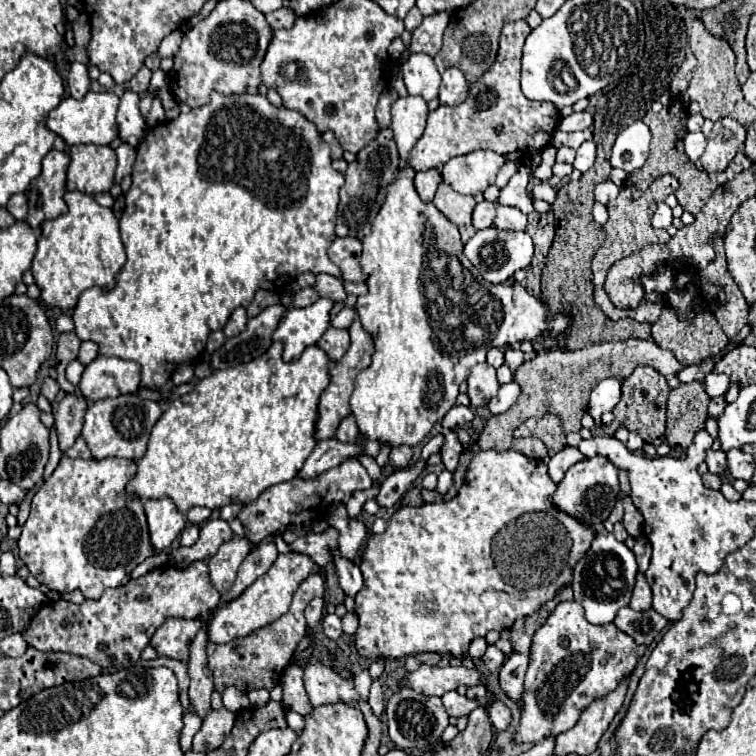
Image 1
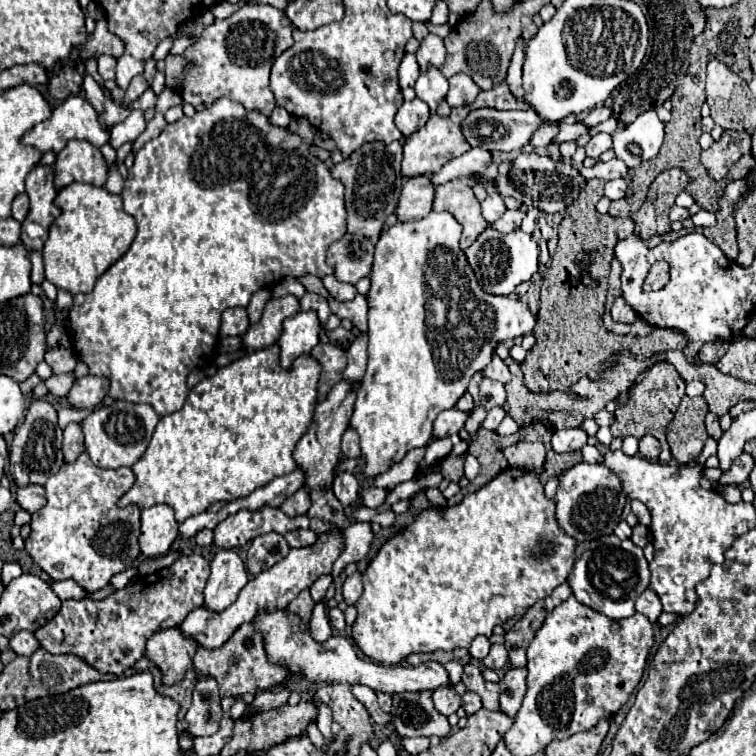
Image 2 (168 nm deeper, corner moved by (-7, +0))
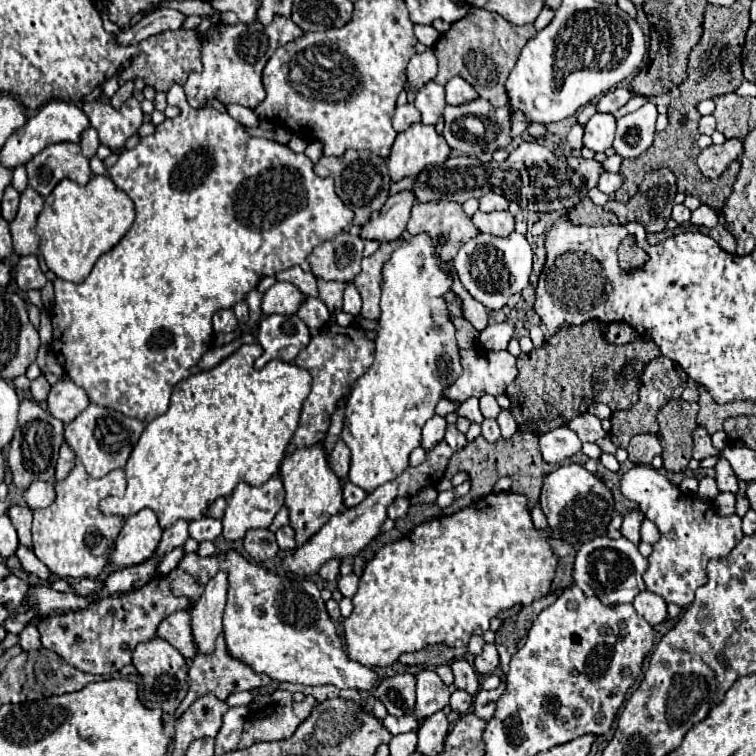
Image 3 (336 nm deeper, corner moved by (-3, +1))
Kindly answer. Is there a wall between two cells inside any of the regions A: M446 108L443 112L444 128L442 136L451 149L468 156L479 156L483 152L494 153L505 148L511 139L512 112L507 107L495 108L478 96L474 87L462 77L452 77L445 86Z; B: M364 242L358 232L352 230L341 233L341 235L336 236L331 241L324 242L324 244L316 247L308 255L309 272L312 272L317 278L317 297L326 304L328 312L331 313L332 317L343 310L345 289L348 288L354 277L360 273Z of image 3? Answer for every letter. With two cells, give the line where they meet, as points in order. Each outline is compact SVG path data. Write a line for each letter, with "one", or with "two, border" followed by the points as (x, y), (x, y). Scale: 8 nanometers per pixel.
A: two, border (478, 97), (463, 104), (446, 104)
B: two, border (317, 278), (345, 281), (348, 284)

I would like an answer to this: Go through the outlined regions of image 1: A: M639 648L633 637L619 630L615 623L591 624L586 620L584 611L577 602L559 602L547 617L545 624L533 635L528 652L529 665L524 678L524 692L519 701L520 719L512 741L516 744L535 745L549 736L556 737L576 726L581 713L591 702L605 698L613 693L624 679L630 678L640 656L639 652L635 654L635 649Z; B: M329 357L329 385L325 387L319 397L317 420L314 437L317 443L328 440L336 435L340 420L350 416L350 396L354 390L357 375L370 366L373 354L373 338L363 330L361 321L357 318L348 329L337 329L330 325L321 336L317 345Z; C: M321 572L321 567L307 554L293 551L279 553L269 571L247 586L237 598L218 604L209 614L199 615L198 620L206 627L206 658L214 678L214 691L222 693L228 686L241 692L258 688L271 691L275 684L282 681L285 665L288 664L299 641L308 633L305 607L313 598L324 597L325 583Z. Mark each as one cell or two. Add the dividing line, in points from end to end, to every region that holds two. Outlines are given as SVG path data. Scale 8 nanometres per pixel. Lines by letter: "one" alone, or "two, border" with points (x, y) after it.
A: one
B: two, border (348, 329), (350, 343), (346, 352), (339, 360), (330, 363)
C: two, border (320, 573), (311, 573), (296, 588), (286, 612), (248, 634), (224, 643), (208, 642)

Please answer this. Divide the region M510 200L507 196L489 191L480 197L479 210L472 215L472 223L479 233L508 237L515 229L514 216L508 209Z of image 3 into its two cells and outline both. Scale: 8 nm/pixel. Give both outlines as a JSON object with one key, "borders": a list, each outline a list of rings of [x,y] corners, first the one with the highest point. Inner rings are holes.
{"borders":[[[[489,191],[479,200],[479,210],[485,212],[507,210],[508,205],[510,205],[510,200],[507,199],[507,196],[499,195],[493,191]]],[[[478,210],[471,219],[479,233],[495,237],[508,237],[515,230],[514,216],[508,210],[492,212]]]]}

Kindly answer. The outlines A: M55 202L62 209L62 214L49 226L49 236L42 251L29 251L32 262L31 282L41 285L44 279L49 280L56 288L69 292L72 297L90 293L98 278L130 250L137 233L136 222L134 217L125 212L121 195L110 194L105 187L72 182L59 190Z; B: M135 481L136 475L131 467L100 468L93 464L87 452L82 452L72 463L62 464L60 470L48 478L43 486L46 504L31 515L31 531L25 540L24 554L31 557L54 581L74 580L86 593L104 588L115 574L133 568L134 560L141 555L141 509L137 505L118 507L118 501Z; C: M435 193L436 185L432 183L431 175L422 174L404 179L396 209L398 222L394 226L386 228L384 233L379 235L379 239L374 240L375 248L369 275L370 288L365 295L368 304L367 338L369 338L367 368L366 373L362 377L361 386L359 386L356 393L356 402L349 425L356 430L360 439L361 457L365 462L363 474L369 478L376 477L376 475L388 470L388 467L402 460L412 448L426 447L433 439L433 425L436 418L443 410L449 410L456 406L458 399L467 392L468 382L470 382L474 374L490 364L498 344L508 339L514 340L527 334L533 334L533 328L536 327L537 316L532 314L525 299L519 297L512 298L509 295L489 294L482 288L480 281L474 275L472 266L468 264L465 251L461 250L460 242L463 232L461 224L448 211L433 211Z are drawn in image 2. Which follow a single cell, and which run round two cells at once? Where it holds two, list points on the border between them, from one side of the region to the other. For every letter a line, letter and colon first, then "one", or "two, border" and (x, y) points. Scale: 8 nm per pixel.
A: two, border (41, 251), (42, 265), (45, 278)
B: one
C: two, border (433, 211), (430, 211), (423, 217), (398, 221)

